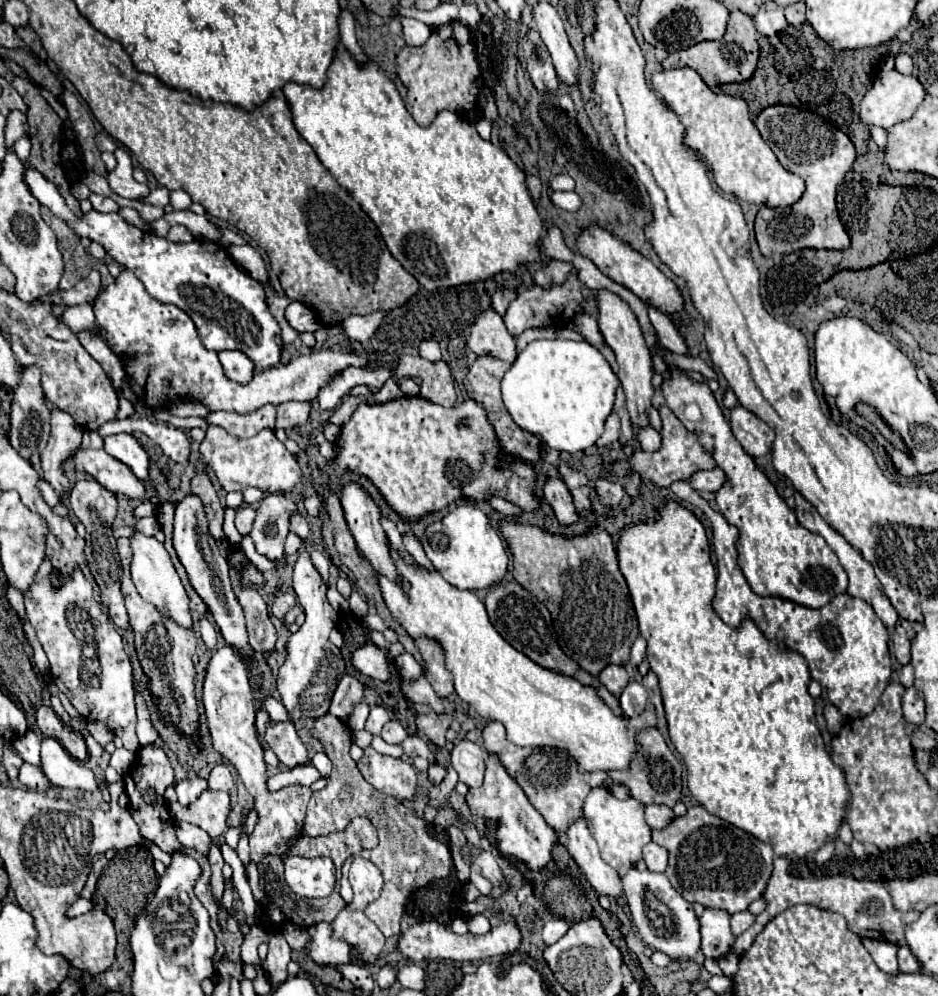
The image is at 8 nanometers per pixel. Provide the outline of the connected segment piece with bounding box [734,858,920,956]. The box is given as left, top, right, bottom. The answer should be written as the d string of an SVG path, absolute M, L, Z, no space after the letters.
M774 858L774 870L772 876L766 884L766 890L762 894L762 900L766 902L766 910L756 916L756 922L742 932L742 936L736 938L734 942L734 954L740 956L750 948L754 938L762 932L762 928L782 914L786 908L796 906L796 904L812 904L822 910L838 912L846 918L848 926L852 932L856 932L862 938L874 938L874 940L886 940L896 946L906 946L904 938L904 926L918 920L920 912L910 910L910 912L900 912L894 908L892 896L886 890L884 882L872 882L872 880L856 880L852 876L830 876L830 878L794 878L788 874L788 862L786 858Z

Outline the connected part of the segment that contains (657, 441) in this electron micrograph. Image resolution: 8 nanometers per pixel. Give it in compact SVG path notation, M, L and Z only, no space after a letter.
M648 426L636 431L641 448L646 452L654 452L660 449L662 438L659 431Z

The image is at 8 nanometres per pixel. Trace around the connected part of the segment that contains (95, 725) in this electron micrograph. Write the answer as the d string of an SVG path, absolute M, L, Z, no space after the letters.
M88 722L86 728L90 730L90 734L94 736L94 740L96 740L102 748L104 748L108 742L114 742L114 732L112 732L106 724L102 724L102 722Z

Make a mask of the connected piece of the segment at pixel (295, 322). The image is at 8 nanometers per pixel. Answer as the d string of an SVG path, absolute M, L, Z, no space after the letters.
M290 302L284 316L286 316L288 324L290 324L296 332L314 332L314 330L320 328L320 324L314 320L314 314L312 314L310 308L306 308L304 304Z

